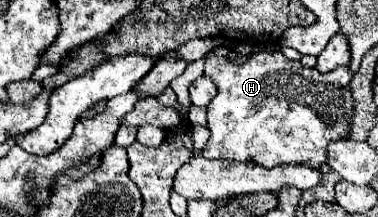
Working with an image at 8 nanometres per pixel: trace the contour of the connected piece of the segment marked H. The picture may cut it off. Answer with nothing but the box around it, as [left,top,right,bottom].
[202,50,354,168]

